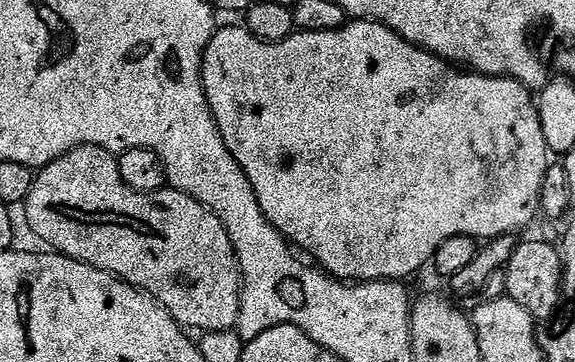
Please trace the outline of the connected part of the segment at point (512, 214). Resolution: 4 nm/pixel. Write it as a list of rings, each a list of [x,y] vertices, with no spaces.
[[[353,19],[331,31],[295,31],[282,41],[260,41],[248,28],[240,28],[218,28],[205,49],[201,82],[207,103],[223,135],[223,143],[227,143],[227,151],[231,151],[239,167],[243,167],[265,218],[283,234],[290,246],[306,249],[314,257],[312,260],[329,276],[350,283],[404,282],[405,277],[419,272],[424,265],[428,266],[435,251],[439,251],[447,239],[492,239],[517,235],[520,229],[527,228],[539,217],[543,179],[551,164],[551,154],[547,139],[543,139],[534,94],[515,79],[458,71],[450,62],[425,49],[418,49],[378,21]]]

